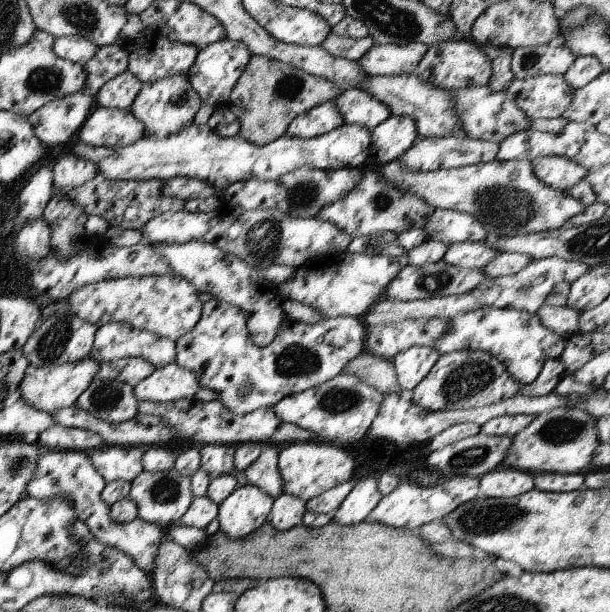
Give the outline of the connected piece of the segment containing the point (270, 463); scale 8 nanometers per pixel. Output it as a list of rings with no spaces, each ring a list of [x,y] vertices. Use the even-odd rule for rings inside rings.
[[[262,444],[261,455],[241,473],[245,475],[247,484],[262,489],[271,499],[277,499],[283,492],[281,475],[277,469],[279,448],[274,444]]]

